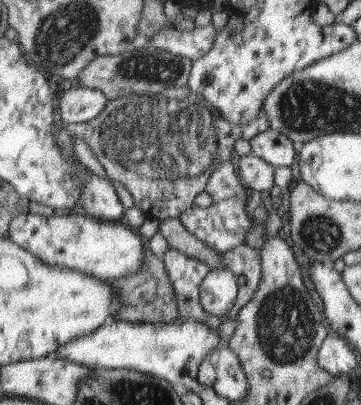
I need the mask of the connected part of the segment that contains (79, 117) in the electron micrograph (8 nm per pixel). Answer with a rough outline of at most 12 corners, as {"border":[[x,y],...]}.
{"border":[[73,87],[56,103],[64,125],[97,117],[109,100],[103,92]]}

